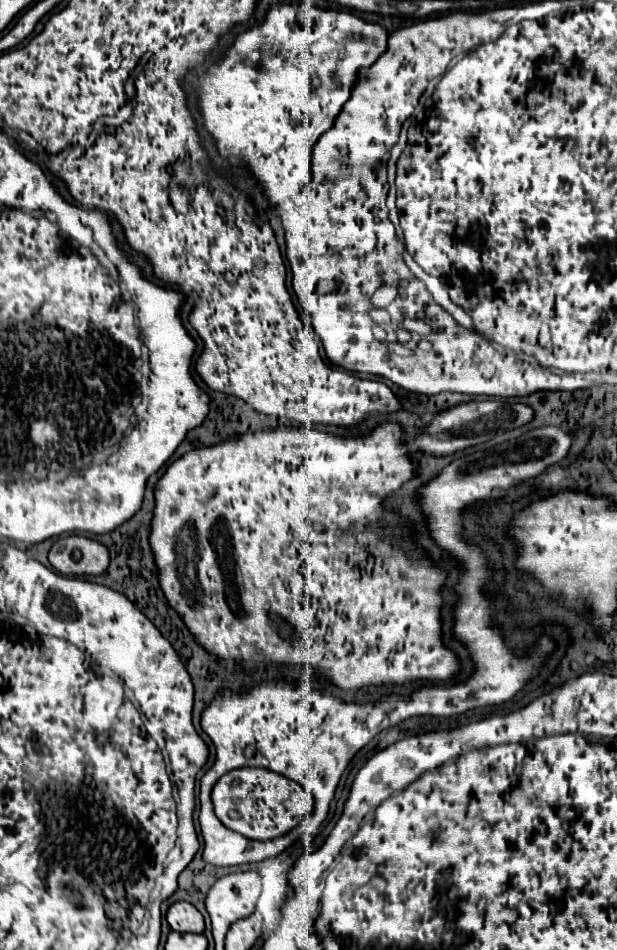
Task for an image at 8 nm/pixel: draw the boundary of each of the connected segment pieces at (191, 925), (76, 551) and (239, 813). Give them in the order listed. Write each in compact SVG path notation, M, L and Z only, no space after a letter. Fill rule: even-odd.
M176 902L168 908L166 920L172 930L176 932L204 932L204 918L202 914L188 902Z
M68 536L54 542L48 560L64 576L98 576L108 568L108 550L96 540Z
M248 766L224 774L212 788L212 802L220 822L250 840L278 838L300 824L312 812L312 798L294 780L264 768Z

